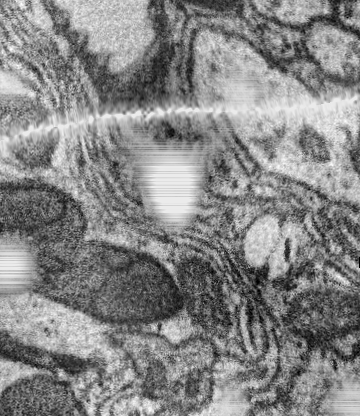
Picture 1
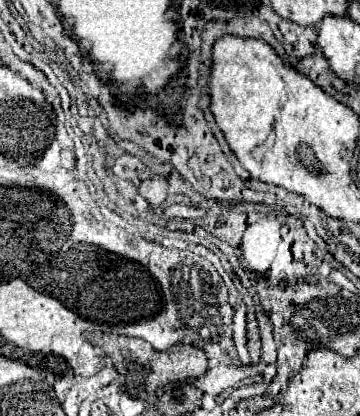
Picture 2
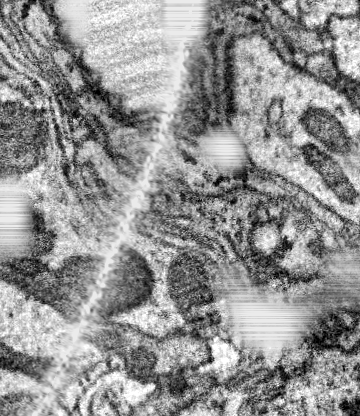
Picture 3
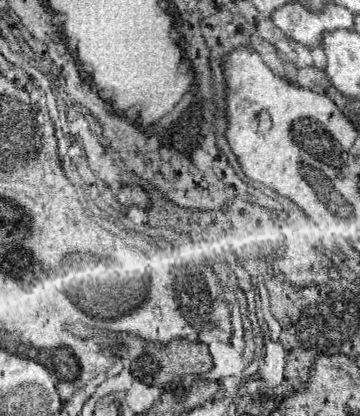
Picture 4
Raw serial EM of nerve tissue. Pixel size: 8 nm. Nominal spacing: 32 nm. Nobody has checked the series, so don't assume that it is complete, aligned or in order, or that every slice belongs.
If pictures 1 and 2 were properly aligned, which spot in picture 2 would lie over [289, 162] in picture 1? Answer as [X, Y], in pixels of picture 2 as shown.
[282, 171]

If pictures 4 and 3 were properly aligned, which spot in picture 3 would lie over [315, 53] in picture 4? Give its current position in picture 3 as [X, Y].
[324, 42]

